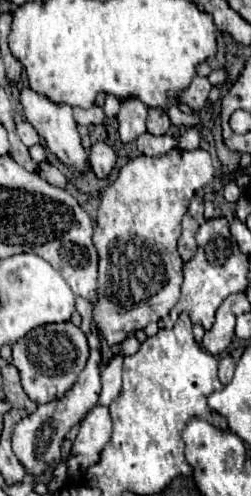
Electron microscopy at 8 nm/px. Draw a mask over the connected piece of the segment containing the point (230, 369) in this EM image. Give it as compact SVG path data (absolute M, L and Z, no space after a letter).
M222 356L222 362L220 362L220 370L218 370L218 378L220 378L220 382L222 384L228 384L230 380L232 380L232 376L234 376L234 360L232 360L232 356Z

